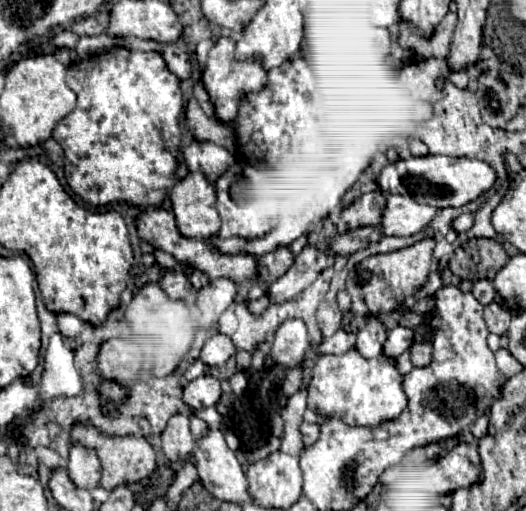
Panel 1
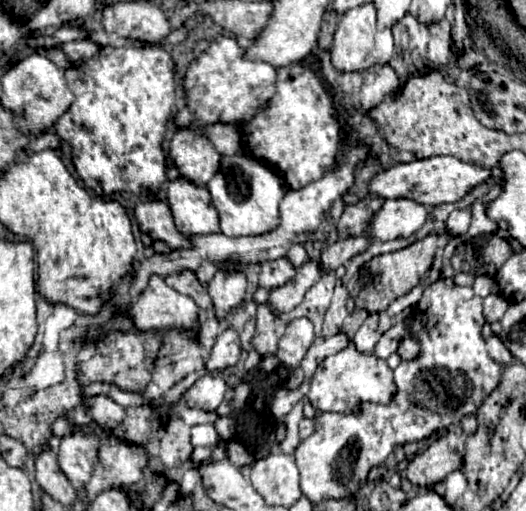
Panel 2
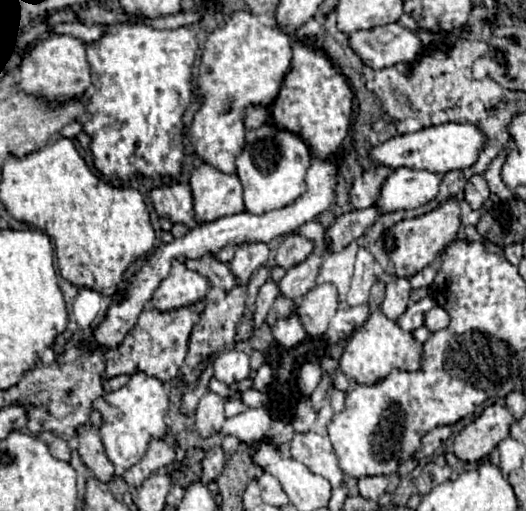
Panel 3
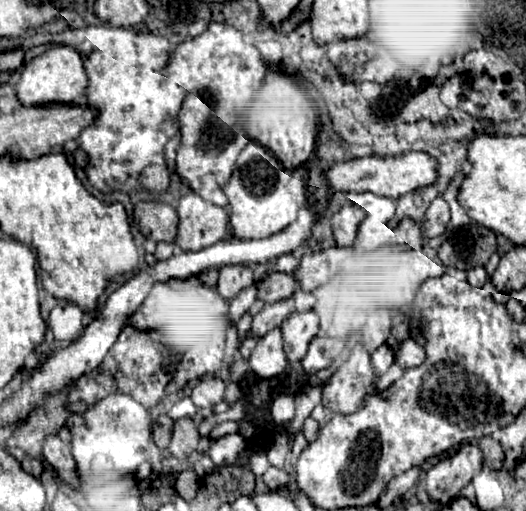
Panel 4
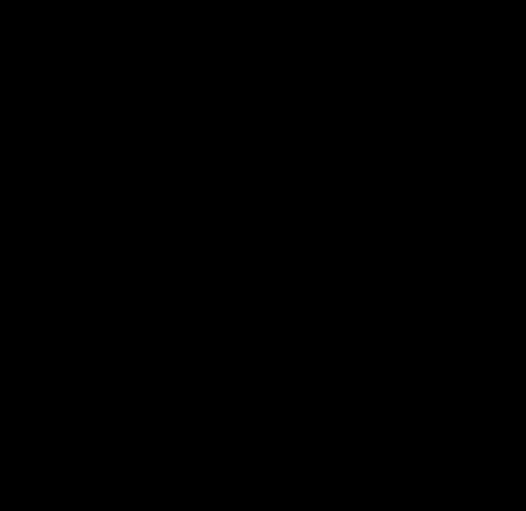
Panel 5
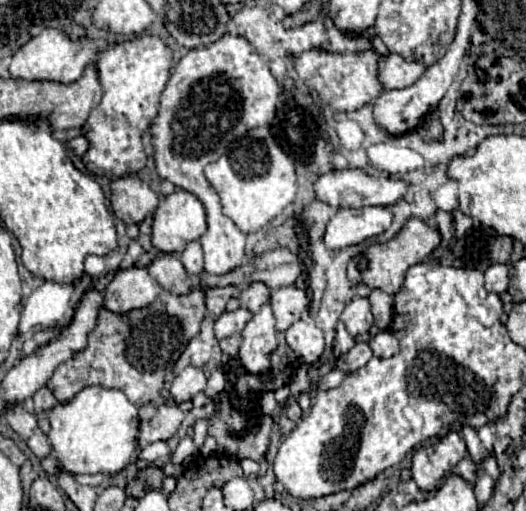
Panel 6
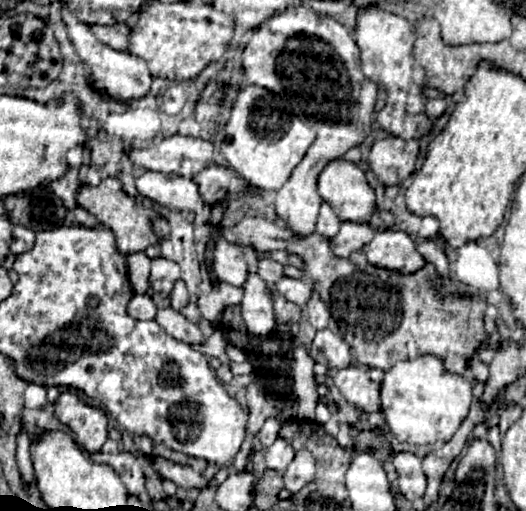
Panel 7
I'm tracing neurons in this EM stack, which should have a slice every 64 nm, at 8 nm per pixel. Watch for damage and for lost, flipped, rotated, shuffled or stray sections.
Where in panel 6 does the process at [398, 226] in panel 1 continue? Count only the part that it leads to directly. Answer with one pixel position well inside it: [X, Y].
[350, 227]

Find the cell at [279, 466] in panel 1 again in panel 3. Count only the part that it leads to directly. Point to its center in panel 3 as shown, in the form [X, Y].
[314, 450]

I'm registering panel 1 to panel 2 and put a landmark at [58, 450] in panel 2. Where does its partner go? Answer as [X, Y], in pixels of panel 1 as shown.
[67, 455]

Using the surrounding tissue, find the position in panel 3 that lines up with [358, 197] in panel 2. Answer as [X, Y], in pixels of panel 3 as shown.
[377, 164]

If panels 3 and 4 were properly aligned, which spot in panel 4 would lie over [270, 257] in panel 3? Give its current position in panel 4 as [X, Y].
[254, 287]

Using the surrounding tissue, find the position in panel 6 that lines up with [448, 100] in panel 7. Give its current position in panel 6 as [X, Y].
[72, 134]

